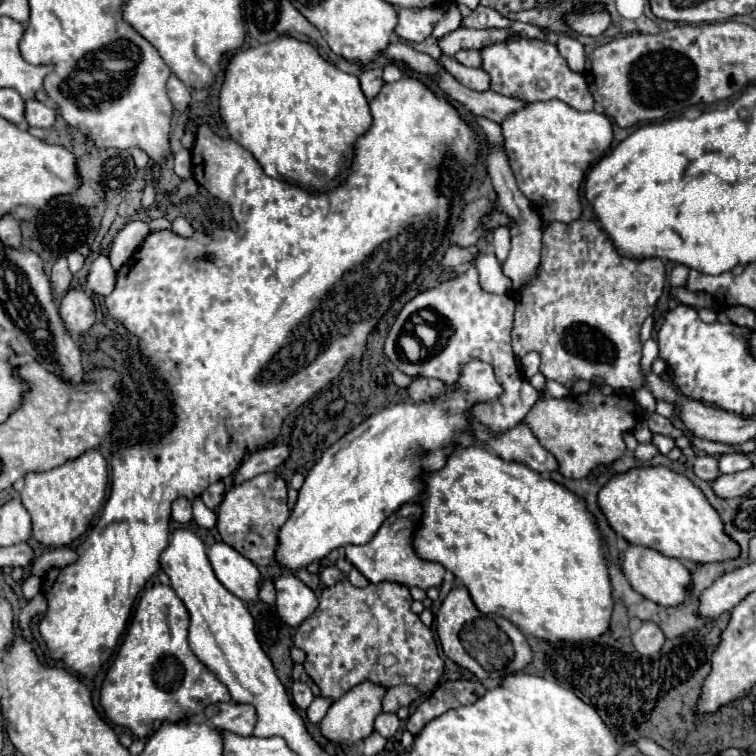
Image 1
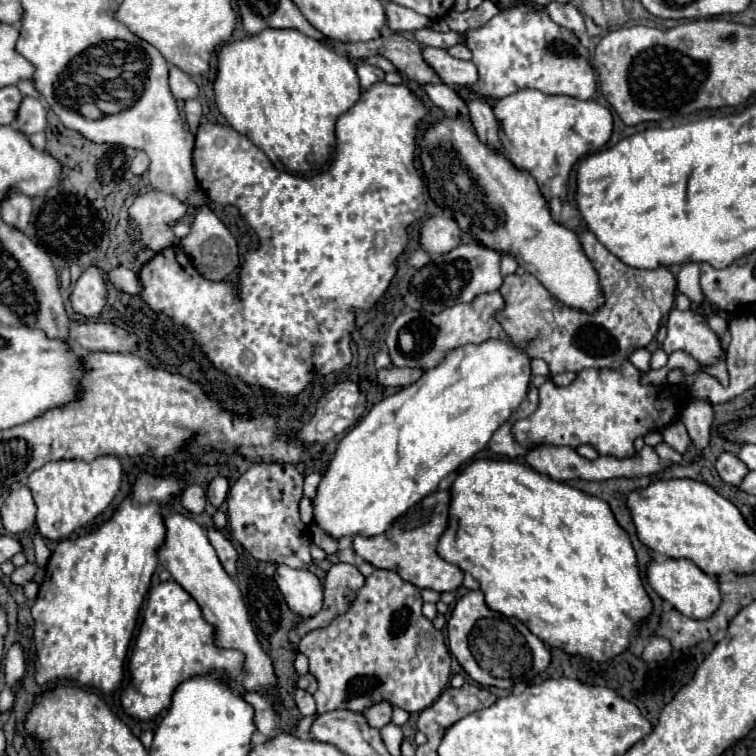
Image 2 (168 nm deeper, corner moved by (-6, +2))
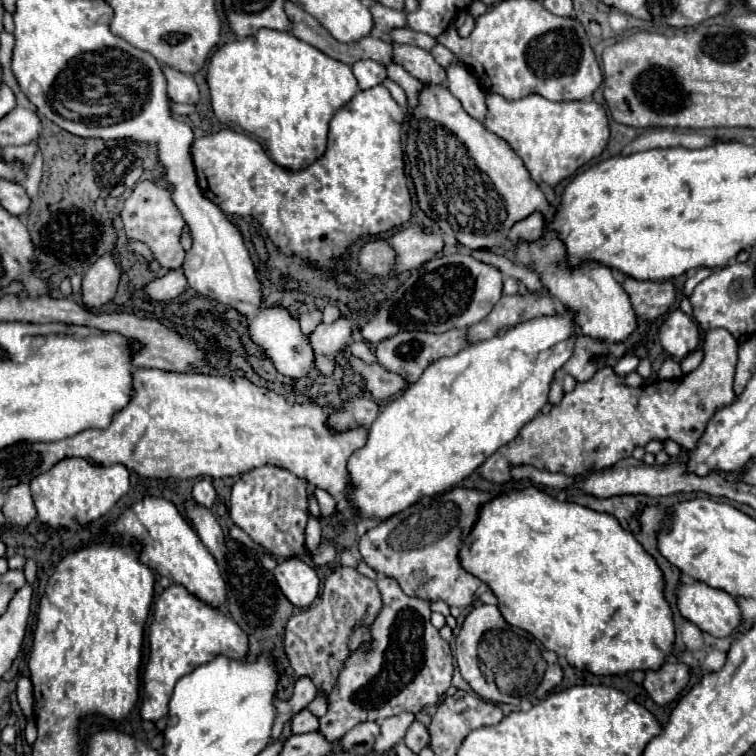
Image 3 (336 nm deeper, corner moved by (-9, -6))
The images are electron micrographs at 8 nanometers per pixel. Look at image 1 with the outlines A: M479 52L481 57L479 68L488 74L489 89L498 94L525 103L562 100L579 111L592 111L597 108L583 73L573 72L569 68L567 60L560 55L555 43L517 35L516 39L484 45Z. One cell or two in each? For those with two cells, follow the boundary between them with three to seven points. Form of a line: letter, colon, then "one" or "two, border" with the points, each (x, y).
A: one

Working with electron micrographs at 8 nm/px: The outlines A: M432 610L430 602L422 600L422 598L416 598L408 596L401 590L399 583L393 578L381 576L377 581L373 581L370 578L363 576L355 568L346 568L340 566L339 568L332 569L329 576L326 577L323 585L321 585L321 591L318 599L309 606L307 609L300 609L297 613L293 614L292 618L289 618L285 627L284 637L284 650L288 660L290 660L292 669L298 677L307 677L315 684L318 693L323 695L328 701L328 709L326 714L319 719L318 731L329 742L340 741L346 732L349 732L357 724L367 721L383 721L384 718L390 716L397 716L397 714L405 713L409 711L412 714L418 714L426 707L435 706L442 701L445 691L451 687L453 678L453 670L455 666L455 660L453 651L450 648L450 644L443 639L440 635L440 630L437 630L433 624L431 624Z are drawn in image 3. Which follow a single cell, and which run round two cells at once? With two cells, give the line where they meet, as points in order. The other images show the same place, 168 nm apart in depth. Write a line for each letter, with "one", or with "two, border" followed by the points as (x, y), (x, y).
A: two, border (376, 581), (381, 596), (381, 607), (368, 627), (371, 638), (345, 660), (328, 699)

